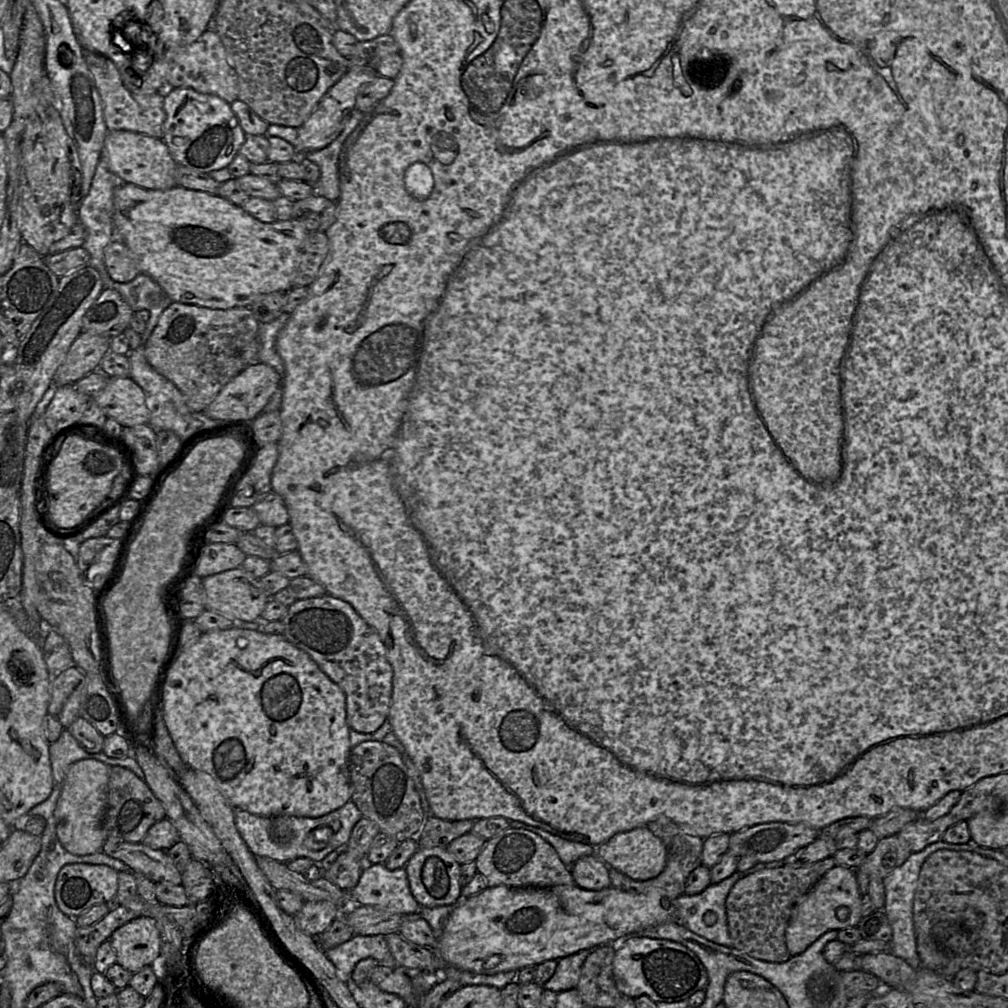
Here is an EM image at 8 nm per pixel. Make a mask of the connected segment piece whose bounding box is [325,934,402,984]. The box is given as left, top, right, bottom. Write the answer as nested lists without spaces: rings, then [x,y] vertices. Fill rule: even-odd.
[[[354,935],[351,939],[325,951],[335,965],[339,977],[347,984],[355,965],[362,959],[374,958],[378,965],[390,968],[402,967],[395,960],[385,935]]]

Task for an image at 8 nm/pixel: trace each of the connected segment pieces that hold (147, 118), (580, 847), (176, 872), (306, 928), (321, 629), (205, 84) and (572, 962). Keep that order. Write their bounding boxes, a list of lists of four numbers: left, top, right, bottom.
[[84,49,166,139],[522,822,596,869],[101,837,182,883],[295,901,340,937],[282,594,393,733],[167,29,238,104],[543,949,592,993]]

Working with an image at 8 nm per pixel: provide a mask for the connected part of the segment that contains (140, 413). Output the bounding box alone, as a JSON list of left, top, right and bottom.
[91,377,150,427]

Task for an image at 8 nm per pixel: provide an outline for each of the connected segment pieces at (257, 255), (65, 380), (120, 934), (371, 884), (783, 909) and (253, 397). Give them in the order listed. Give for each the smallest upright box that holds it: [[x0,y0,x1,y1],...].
[[113,183,309,309],[53,331,109,387],[109,916,161,973],[350,863,421,916],[726,856,836,962],[204,362,281,422]]

